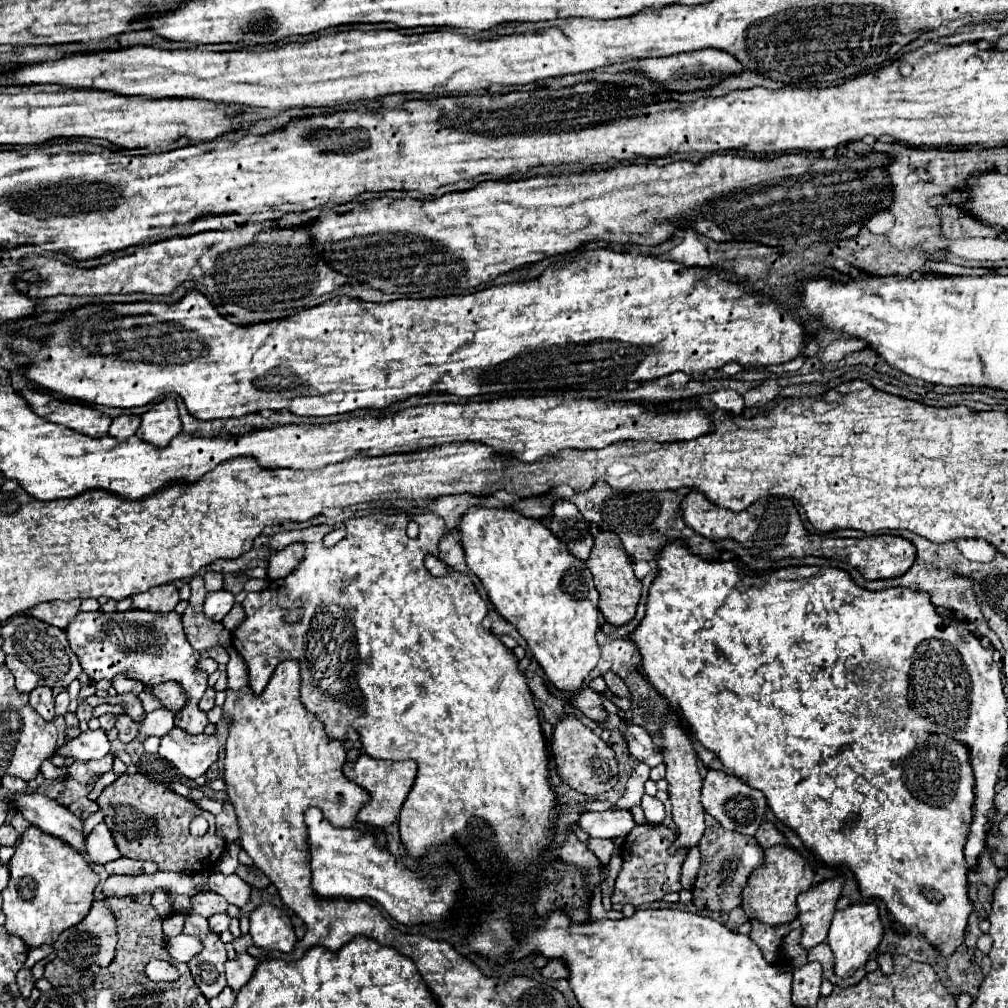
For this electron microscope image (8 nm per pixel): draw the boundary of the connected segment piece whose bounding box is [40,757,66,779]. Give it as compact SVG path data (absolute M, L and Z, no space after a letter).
M50 757L42 763L42 769L40 769L40 771L42 771L42 775L44 775L46 779L56 779L56 777L60 777L60 775L62 775L62 777L66 775L64 771L60 771L60 769L52 763L52 759L50 759Z

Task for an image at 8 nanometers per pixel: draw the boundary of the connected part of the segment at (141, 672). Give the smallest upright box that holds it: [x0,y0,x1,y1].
[66,611,208,733]

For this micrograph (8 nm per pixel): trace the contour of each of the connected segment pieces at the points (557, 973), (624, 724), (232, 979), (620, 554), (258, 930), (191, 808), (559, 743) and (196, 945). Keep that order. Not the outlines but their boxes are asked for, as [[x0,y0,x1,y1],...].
[[542,959,568,979],[600,715,662,767],[226,953,258,991],[586,531,642,627],[250,903,296,953],[96,773,226,873],[550,715,618,795],[166,935,202,963]]

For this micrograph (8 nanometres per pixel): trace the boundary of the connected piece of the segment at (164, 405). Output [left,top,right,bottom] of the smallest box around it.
[136,397,182,447]

